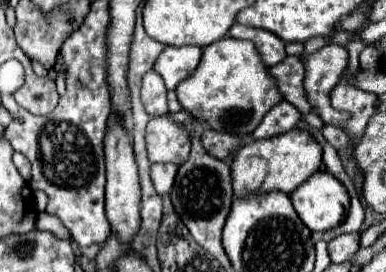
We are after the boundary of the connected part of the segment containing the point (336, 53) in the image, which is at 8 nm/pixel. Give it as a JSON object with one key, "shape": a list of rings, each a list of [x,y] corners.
{"shape":[[[331,43],[331,45],[315,51],[313,55],[309,55],[305,61],[307,99],[313,107],[313,111],[323,119],[323,123],[331,123],[337,127],[343,125],[347,115],[339,113],[331,107],[329,93],[339,83],[341,75],[345,73],[347,59],[349,59],[347,49],[343,45]]]}

